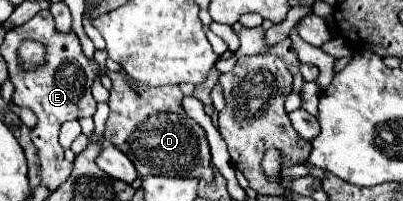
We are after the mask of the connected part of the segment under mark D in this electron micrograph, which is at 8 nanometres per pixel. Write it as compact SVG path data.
M107 71L111 77L109 119L105 129L105 141L119 147L135 165L141 177L169 175L169 177L205 177L213 179L211 153L205 139L205 131L191 119L181 107L183 93L179 85L149 87L139 81L131 87L127 75Z

